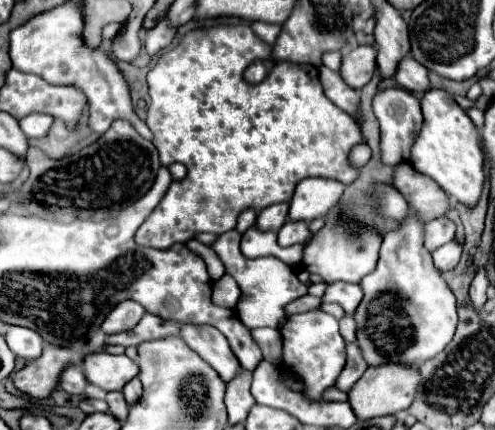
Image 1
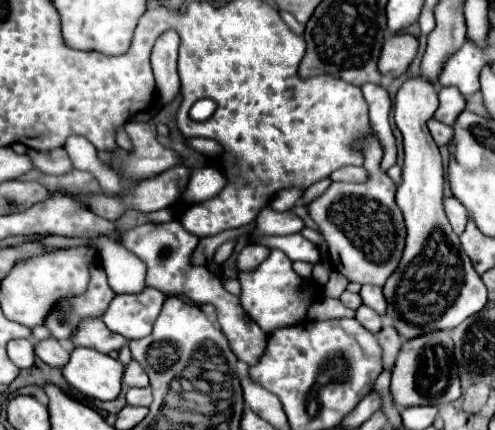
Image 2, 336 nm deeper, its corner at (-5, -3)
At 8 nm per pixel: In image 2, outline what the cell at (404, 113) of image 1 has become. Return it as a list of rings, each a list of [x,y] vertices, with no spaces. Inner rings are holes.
[[[432,118],[432,122],[428,122],[428,128],[438,146],[446,146],[454,136],[454,130],[450,126],[444,126],[442,122],[436,122],[434,118]]]

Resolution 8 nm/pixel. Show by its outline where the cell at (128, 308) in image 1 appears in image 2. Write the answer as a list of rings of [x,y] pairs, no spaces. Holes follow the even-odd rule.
[[[144,288],[140,294],[120,294],[114,296],[102,320],[112,332],[128,340],[144,338],[152,332],[164,300],[166,294],[156,288]]]

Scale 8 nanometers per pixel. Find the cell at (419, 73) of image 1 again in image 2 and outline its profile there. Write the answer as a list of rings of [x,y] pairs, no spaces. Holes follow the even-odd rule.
[[[442,88],[440,94],[438,94],[438,98],[440,98],[440,106],[438,106],[434,118],[440,120],[442,124],[454,126],[456,118],[458,118],[458,116],[464,112],[464,108],[466,108],[464,96],[462,96],[460,90],[456,90],[456,88]]]

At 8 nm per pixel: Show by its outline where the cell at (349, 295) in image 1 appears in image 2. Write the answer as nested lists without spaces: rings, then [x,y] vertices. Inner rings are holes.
[[[362,286],[362,290],[360,290],[360,296],[362,296],[362,300],[364,300],[364,304],[366,306],[370,306],[370,308],[374,308],[380,316],[384,316],[386,314],[386,298],[384,298],[384,294],[382,294],[382,288],[378,288],[378,286]]]

